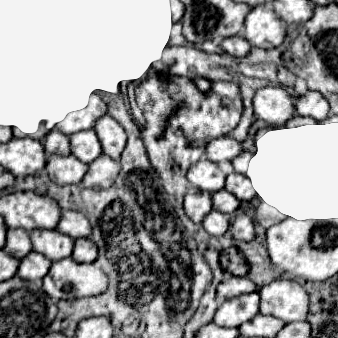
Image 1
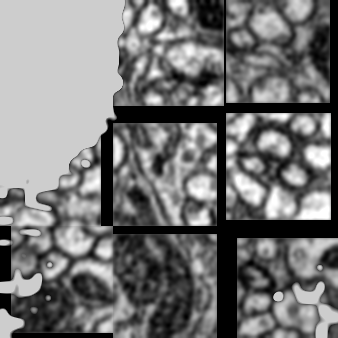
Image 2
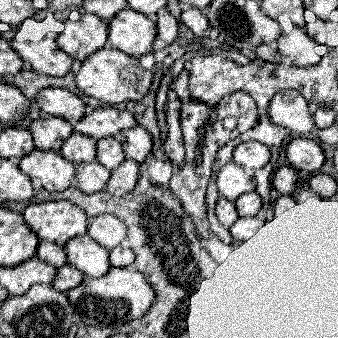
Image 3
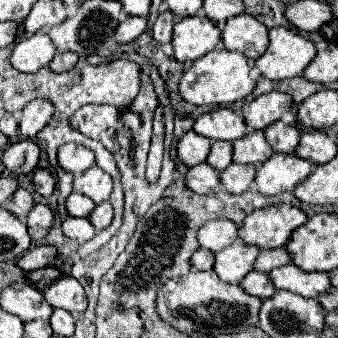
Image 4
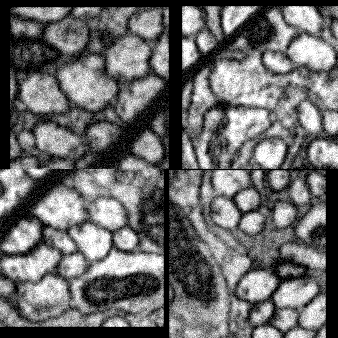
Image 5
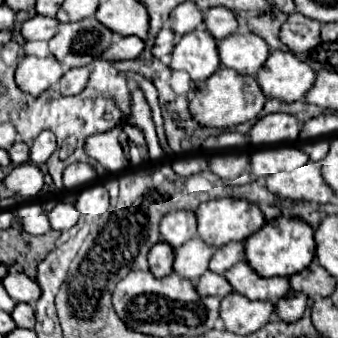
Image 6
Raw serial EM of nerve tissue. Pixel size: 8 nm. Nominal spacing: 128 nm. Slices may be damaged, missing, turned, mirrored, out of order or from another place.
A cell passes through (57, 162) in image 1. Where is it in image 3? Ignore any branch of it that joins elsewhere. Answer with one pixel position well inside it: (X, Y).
(92, 178)

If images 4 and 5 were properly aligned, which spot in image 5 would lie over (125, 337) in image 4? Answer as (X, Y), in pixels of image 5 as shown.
(187, 325)

